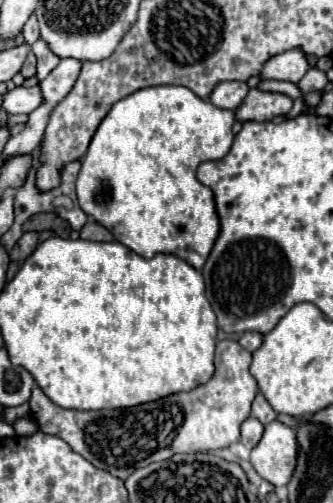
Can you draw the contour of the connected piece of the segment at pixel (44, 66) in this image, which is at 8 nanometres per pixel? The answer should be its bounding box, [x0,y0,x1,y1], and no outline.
[32,39,60,83]

